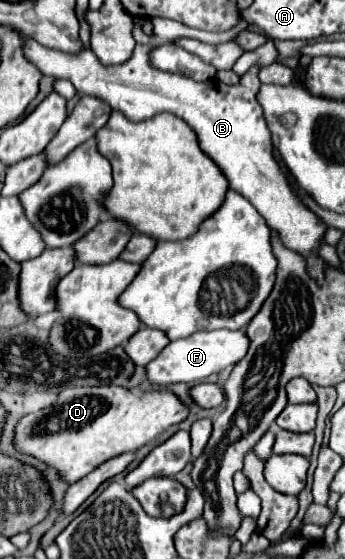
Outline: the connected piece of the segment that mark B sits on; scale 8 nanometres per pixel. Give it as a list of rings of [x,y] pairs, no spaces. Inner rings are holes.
[[[24,38],[22,50],[24,58],[32,62],[42,74],[52,78],[68,78],[80,94],[104,100],[106,104],[110,104],[112,110],[122,112],[132,122],[148,120],[160,112],[180,116],[196,132],[202,152],[220,166],[220,170],[230,182],[230,188],[240,192],[254,204],[254,208],[264,216],[268,226],[272,226],[280,234],[282,242],[288,248],[308,256],[310,276],[316,282],[322,282],[324,260],[316,254],[316,248],[318,242],[324,238],[326,224],[292,194],[288,180],[284,178],[284,174],[272,158],[270,132],[262,108],[256,100],[256,92],[260,88],[258,66],[252,66],[242,76],[238,86],[228,86],[222,84],[218,78],[196,82],[188,76],[160,72],[160,68],[152,68],[152,46],[148,44],[136,44],[134,56],[120,66],[100,64],[90,48],[84,48],[76,52],[76,56],[72,56],[68,52],[44,48],[32,38]]]

